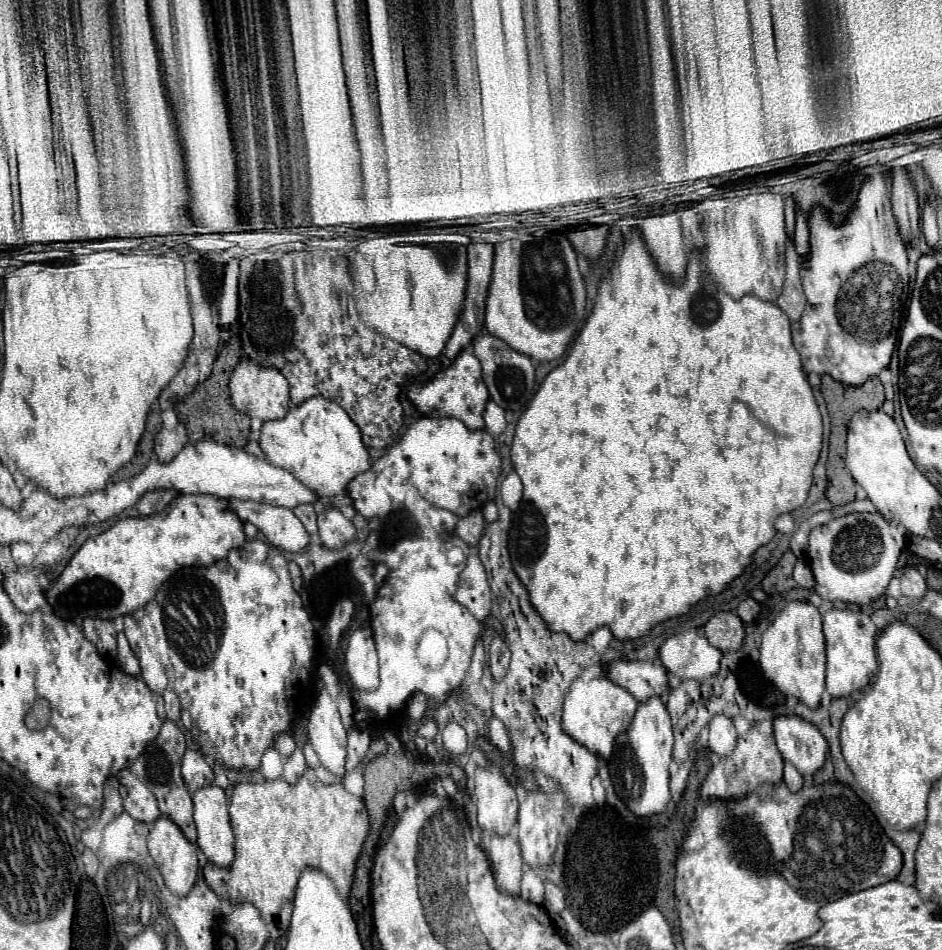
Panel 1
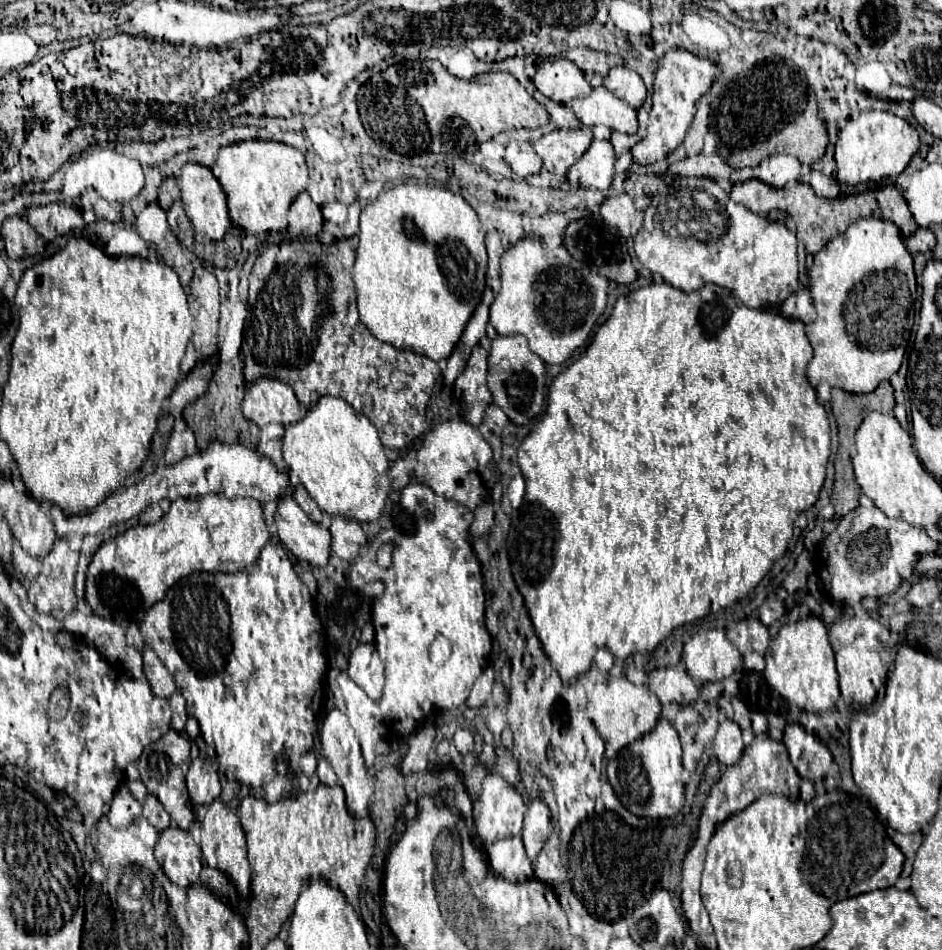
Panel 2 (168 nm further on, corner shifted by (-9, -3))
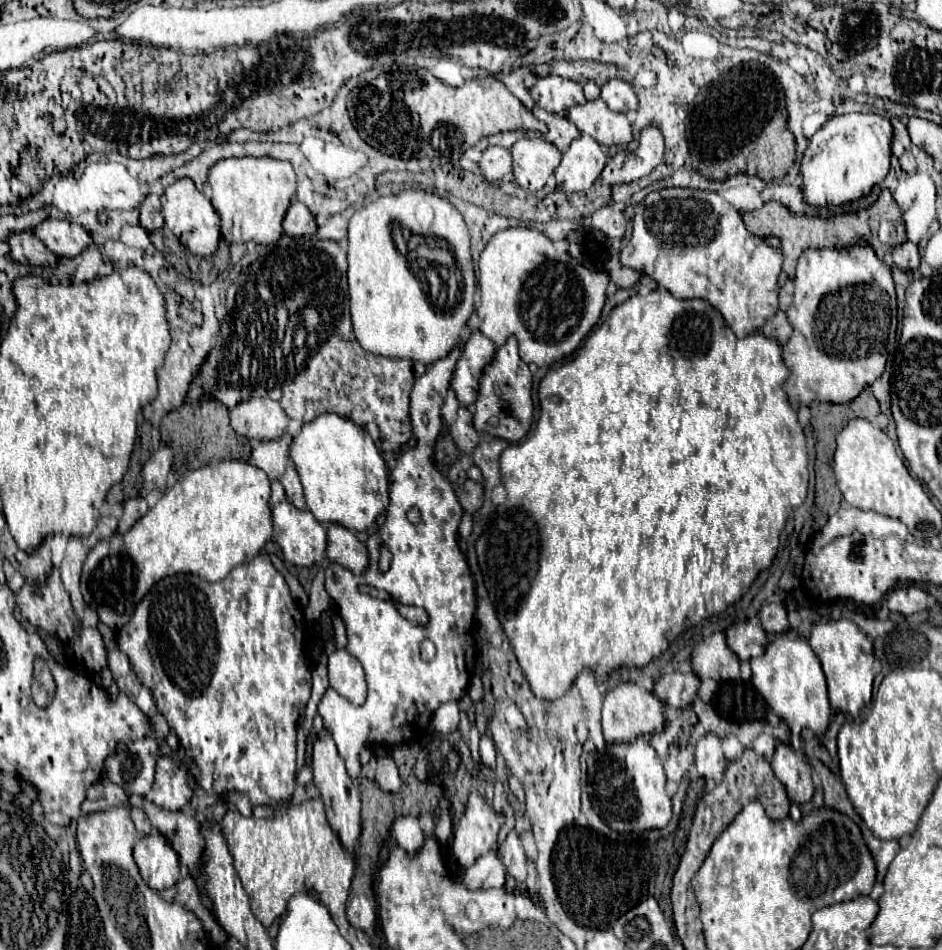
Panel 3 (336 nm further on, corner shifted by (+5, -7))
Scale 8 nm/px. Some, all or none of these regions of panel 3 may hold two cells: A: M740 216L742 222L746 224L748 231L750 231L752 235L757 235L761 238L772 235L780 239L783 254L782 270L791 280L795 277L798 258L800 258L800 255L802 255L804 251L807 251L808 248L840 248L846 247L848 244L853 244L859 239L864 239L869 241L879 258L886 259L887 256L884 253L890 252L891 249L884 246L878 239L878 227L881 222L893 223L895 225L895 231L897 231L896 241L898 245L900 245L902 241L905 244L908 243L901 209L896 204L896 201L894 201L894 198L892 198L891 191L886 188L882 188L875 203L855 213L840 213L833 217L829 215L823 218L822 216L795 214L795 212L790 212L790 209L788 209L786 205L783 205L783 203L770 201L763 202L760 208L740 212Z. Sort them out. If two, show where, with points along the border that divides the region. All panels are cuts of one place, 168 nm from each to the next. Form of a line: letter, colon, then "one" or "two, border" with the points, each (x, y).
A: one

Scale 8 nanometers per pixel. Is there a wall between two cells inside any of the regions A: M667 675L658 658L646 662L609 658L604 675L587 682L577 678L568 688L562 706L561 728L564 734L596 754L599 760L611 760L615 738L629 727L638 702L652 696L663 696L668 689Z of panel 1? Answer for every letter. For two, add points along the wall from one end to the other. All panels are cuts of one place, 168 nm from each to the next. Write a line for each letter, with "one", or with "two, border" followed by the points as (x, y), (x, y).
A: two, border (603, 675), (626, 689), (638, 701)

